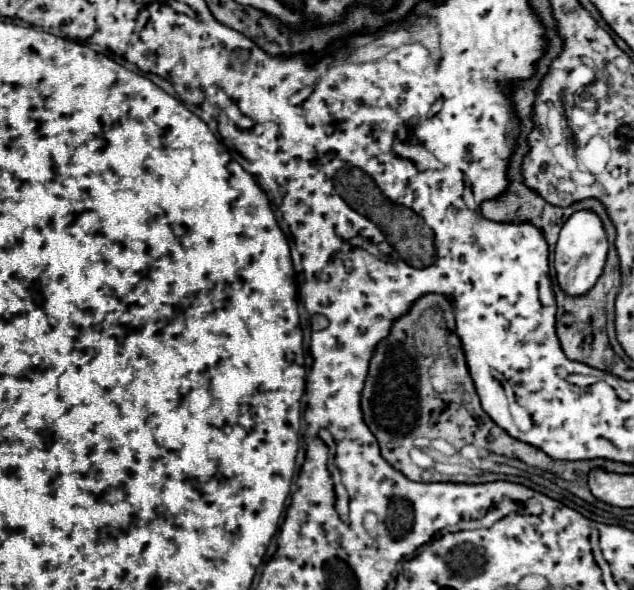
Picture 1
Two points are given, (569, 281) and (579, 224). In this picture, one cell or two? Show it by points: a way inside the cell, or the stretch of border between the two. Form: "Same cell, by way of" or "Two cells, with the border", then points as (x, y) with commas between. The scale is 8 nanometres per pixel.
Same cell, by way of (575, 253)

